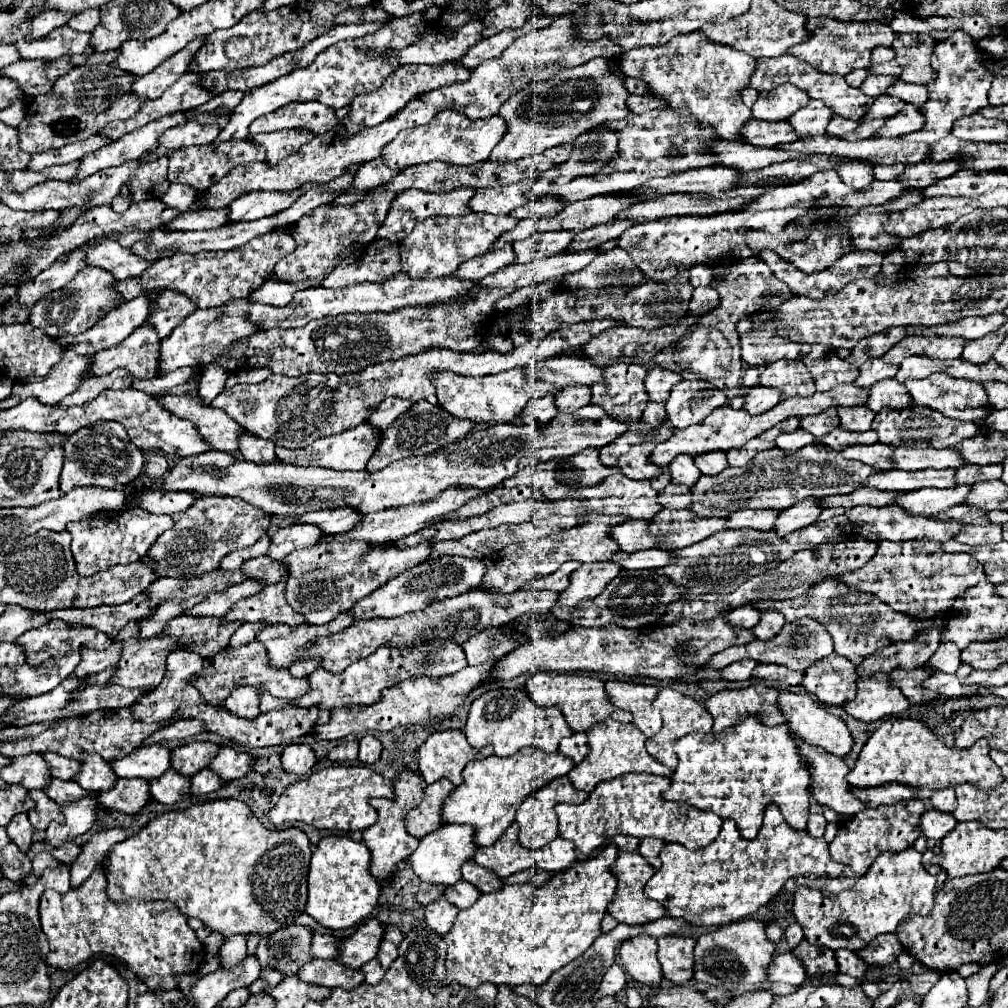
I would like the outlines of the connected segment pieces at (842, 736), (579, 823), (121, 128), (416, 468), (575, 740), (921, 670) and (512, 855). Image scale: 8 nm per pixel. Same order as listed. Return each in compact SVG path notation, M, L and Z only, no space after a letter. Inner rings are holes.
M781 690L777 706L779 706L779 710L781 710L787 726L791 726L791 730L795 734L799 734L799 738L803 742L807 742L811 746L821 746L823 750L827 750L827 752L831 752L835 756L845 756L851 750L853 738L851 738L845 722L839 716L827 712L809 694L805 694L805 692L803 694L795 694L795 692L789 692L789 690Z
M625 774L623 778L613 778L611 782L601 782L589 794L583 804L557 804L555 812L559 816L559 836L575 844L577 854L589 856L593 850L603 846L609 838L617 834L627 834L635 838L659 838L665 842L679 842L691 850L705 848L711 844L723 820L717 814L687 806L681 802L667 802L661 792L667 788L667 778L651 774Z
M185 72L161 98L149 100L147 104L143 104L141 110L129 120L119 120L119 122L107 124L101 130L101 134L107 134L107 136L111 136L111 140L117 140L119 136L133 132L155 118L161 118L161 116L167 116L167 114L179 112L179 110L191 110L195 106L209 102L215 94L211 94L211 90L203 90L203 86L199 84L199 80L203 80L203 76L205 74L199 74L199 72Z
M587 404L575 412L557 412L557 416L545 426L531 424L495 424L469 434L463 442L439 450L429 456L405 458L393 462L379 472L335 472L327 468L303 468L285 464L281 460L269 464L255 464L237 460L229 452L209 450L203 454L187 456L179 460L161 480L159 490L189 490L197 494L237 496L265 514L299 518L309 510L331 510L351 506L363 514L379 512L385 508L407 506L413 502L431 500L447 486L479 486L481 490L495 488L505 478L517 474L531 464L551 458L567 458L579 454L585 448L601 448L613 442L627 430L625 422L613 420L601 406Z
M575 732L569 738L563 738L563 742L559 744L559 752L565 754L567 758L571 758L575 764L579 764L587 754L587 738L585 738L585 734Z
M919 666L913 670L903 670L903 668L895 668L891 672L891 680L895 686L901 688L903 696L911 702L911 704L919 704L919 702L931 702L937 698L939 692L935 690L927 690L923 686L923 682L935 674L935 670L931 670L929 666Z
M513 822L493 846L477 848L473 860L479 866L495 872L499 878L505 878L515 872L531 868L535 864L533 852L527 850L523 844L519 844L517 834L519 834L519 828Z

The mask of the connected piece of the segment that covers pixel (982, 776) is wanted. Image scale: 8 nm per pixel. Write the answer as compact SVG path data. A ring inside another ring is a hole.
M889 718L869 736L855 762L855 768L845 776L845 780L857 788L871 788L889 782L943 788L959 782L971 782L983 786L983 790L991 790L991 786L997 786L1003 776L989 758L989 742L985 738L973 744L973 748L947 748L923 720Z

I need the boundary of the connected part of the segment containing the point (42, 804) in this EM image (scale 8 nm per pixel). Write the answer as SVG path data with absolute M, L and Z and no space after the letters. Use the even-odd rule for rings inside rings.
M31 790L29 798L35 802L35 808L29 810L29 820L31 820L33 828L45 830L51 820L63 822L63 816L59 814L59 804L51 802L51 798L47 798L47 794L43 794L43 790Z

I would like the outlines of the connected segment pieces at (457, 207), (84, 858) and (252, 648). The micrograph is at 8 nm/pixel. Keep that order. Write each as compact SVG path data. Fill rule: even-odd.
M461 186L457 190L449 190L449 192L423 192L423 190L403 190L399 194L399 198L395 198L395 202L391 204L391 210L385 218L385 222L381 224L379 228L379 236L381 238L387 238L391 242L401 242L413 228L417 222L421 222L423 218L429 218L429 216L465 216L471 212L469 208L469 200L471 196L475 194L475 188L467 188L467 186Z
M113 826L113 828L105 828L95 832L89 842L85 846L81 846L81 854L75 860L75 866L71 866L71 886L79 886L81 882L85 882L91 874L91 870L101 864L105 860L105 856L109 854L109 848L117 842L123 842L129 836L131 830L123 828L123 826Z
M255 640L249 642L247 646L241 648L225 648L219 654L215 654L213 658L207 658L203 664L203 670L199 674L195 674L191 678L191 684L197 686L199 694L211 702L211 704L223 704L227 694L235 688L235 686L263 686L265 690L269 690L273 696L277 698L285 698L285 700L295 700L301 698L303 694L309 692L309 678L295 678L291 676L291 672L287 668L273 668L269 664L269 654L267 648L263 648L263 642Z

